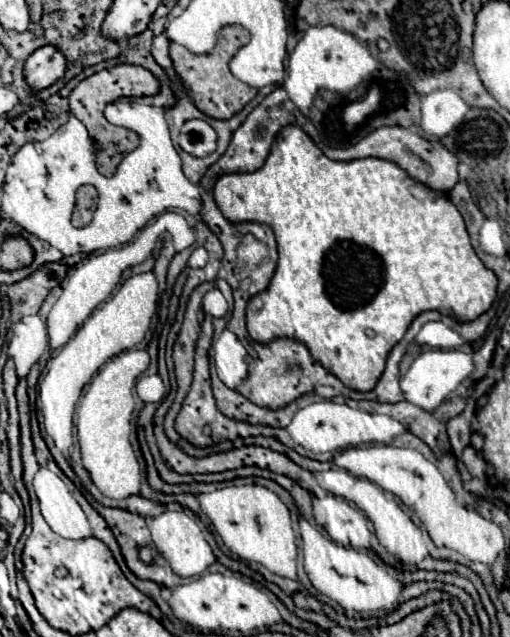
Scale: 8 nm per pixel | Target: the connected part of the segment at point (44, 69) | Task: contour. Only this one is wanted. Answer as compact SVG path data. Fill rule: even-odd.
M46 45L26 59L24 79L28 83L28 89L32 93L38 93L62 79L64 71L66 57L62 57L62 53L58 53L58 49L54 49L52 45Z

